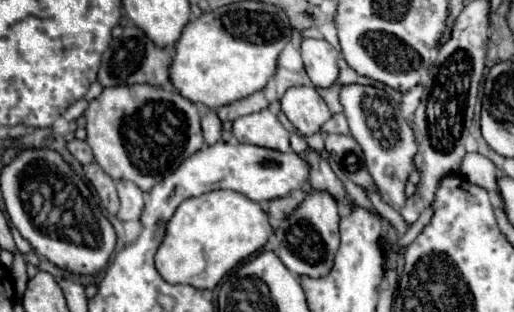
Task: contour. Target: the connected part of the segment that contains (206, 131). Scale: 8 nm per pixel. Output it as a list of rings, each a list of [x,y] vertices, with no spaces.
[[[215,112],[203,114],[201,126],[203,126],[203,136],[205,136],[207,144],[215,144],[221,140],[221,120]]]

